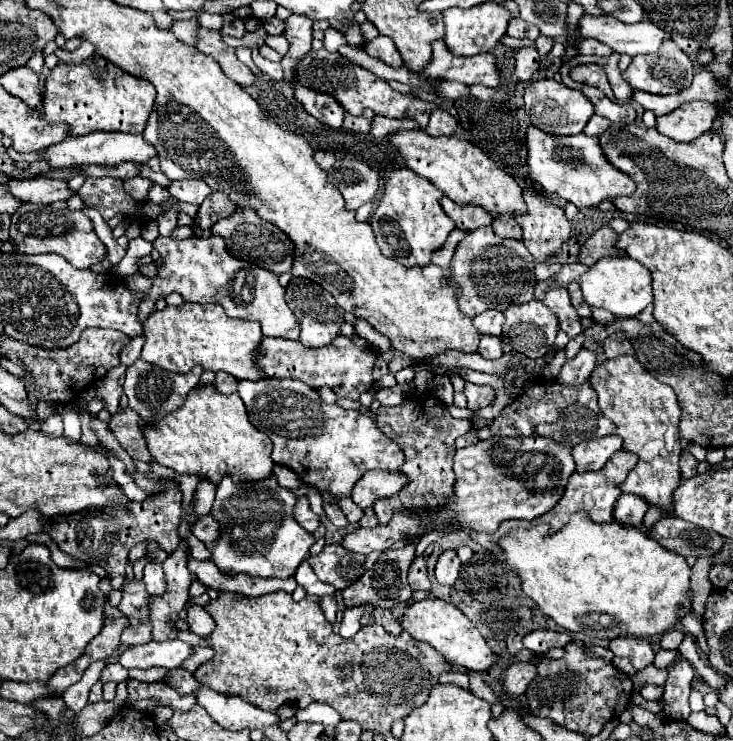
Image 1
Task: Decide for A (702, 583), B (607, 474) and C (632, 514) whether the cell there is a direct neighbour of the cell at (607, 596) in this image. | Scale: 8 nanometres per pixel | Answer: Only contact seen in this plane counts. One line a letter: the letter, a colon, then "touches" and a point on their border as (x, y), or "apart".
A: touches (689, 579)
B: touches (569, 519)
C: touches (624, 524)

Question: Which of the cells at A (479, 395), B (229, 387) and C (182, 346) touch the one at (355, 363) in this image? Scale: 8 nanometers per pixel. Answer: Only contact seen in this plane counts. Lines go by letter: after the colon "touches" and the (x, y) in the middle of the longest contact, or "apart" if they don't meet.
A: apart
B: apart
C: touches (258, 356)

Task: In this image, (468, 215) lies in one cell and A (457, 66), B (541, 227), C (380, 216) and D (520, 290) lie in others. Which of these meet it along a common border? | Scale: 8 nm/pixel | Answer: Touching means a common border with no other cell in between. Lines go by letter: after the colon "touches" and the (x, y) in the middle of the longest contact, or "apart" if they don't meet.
A: apart
B: apart
C: touches (445, 212)
D: touches (478, 228)

